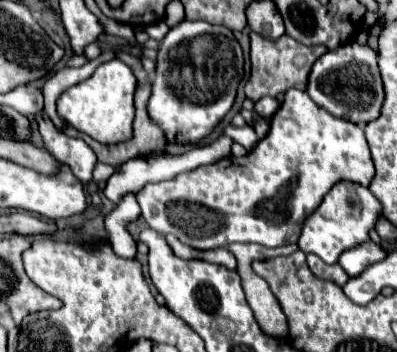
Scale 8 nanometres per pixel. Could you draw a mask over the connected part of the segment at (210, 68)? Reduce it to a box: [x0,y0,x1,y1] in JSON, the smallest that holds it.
[146,19,242,145]

